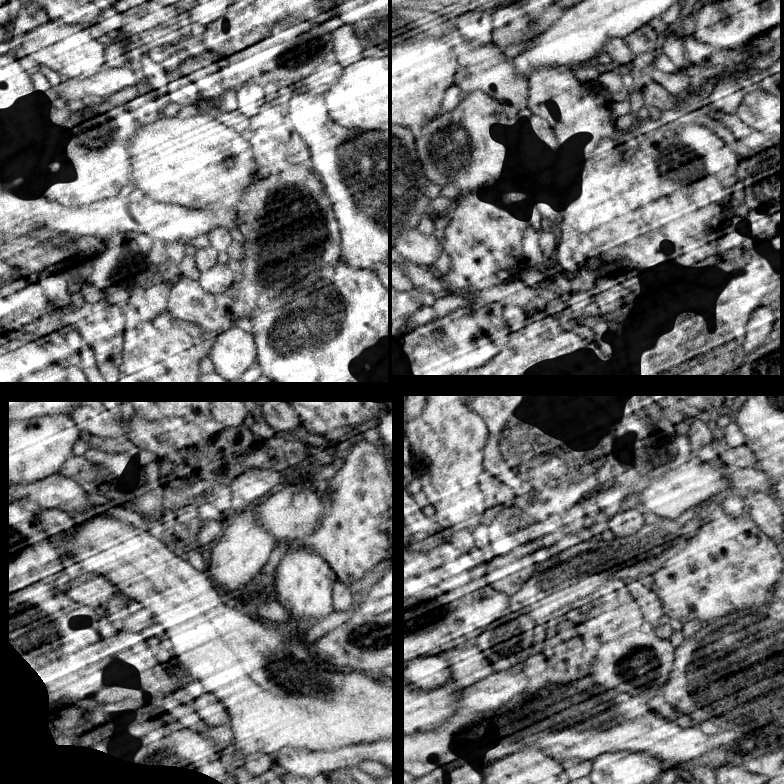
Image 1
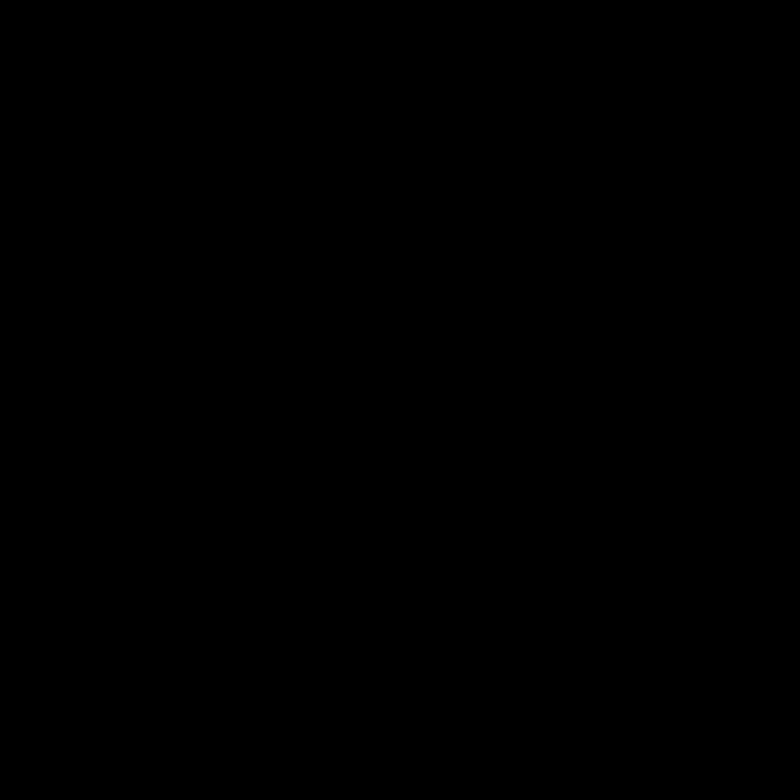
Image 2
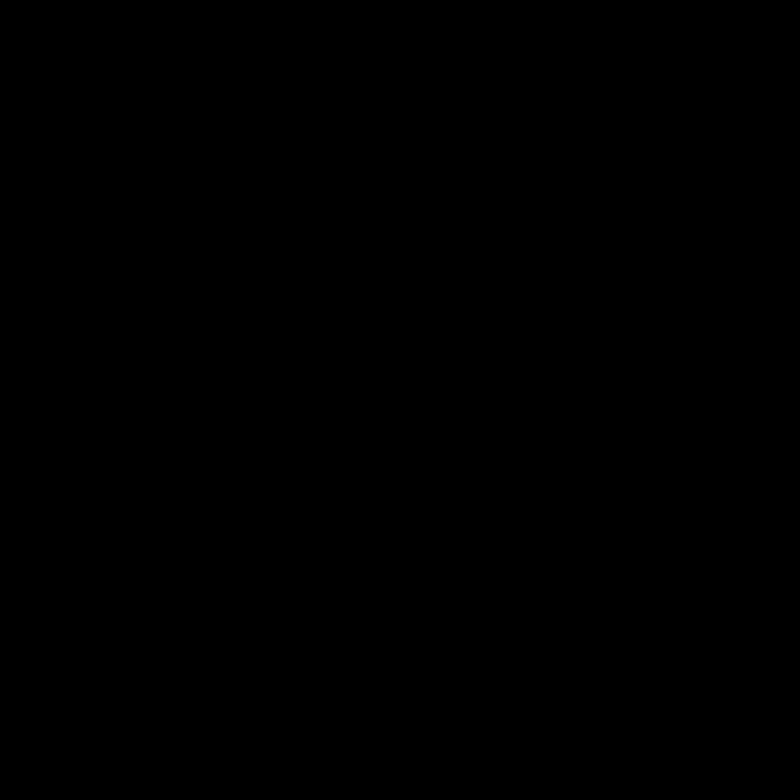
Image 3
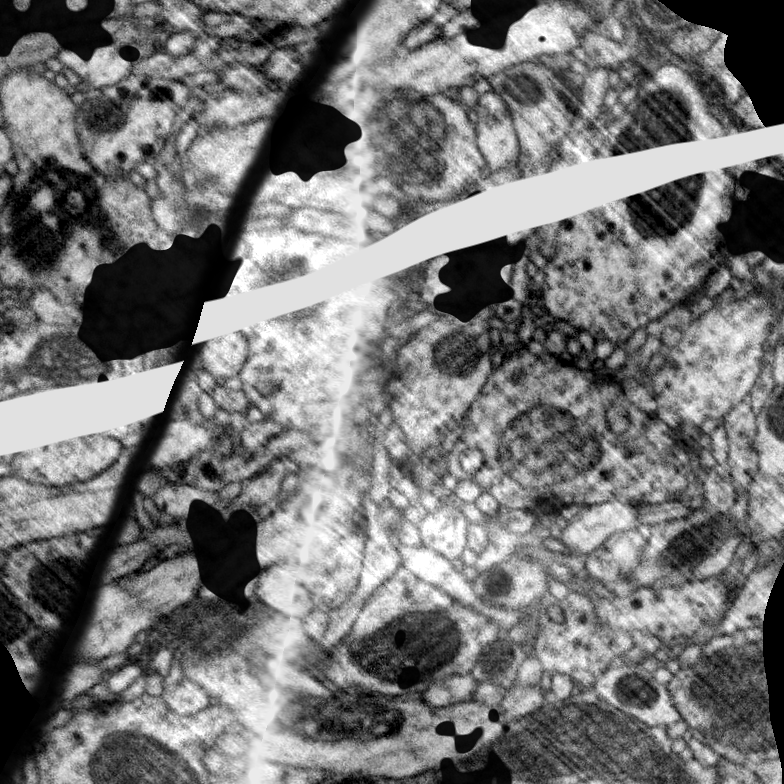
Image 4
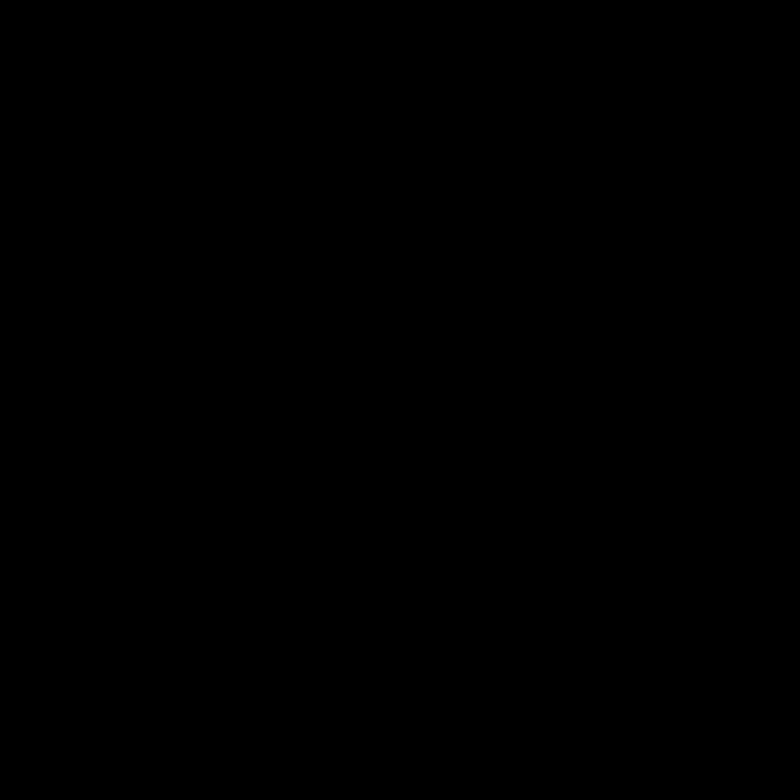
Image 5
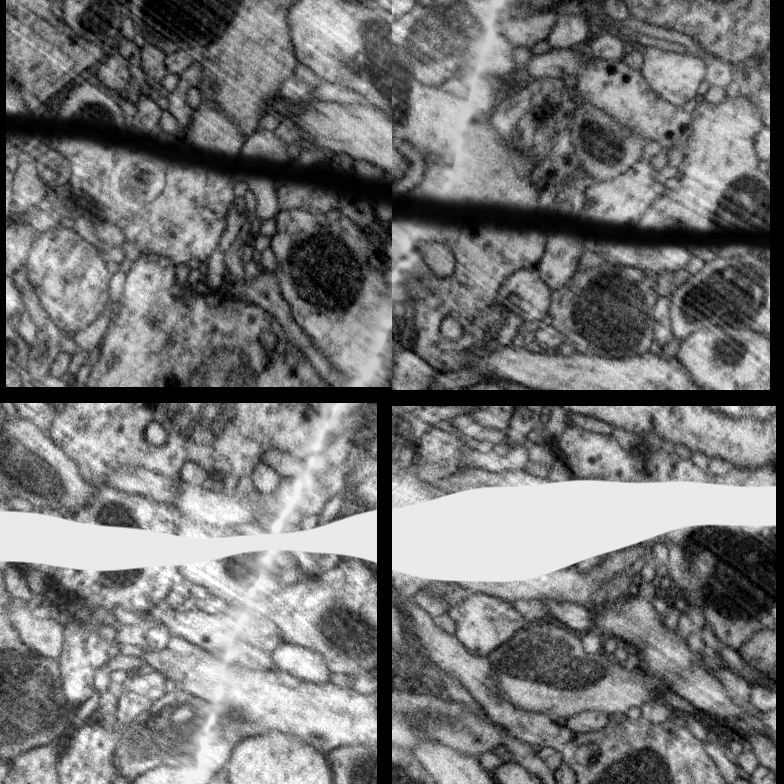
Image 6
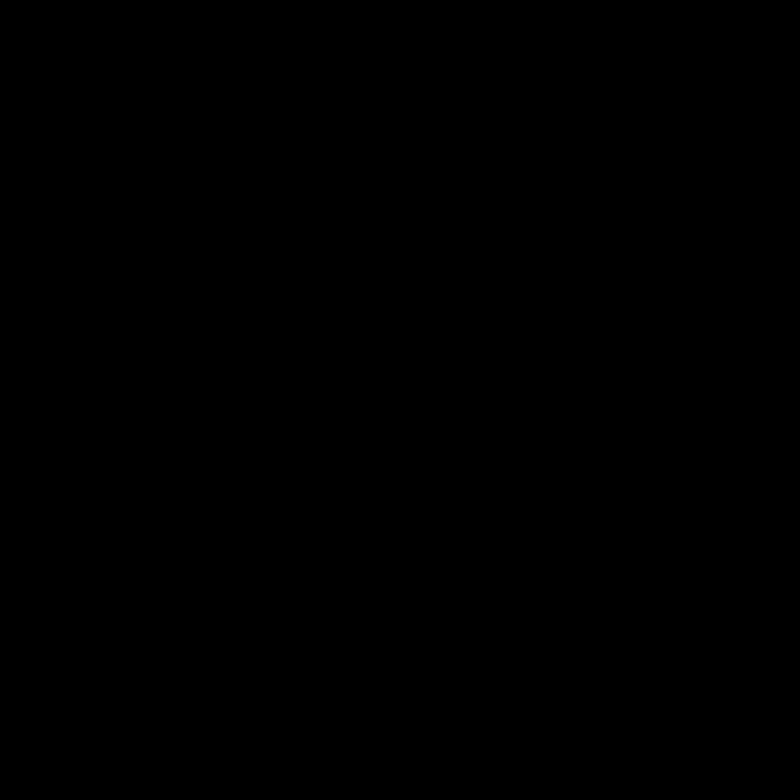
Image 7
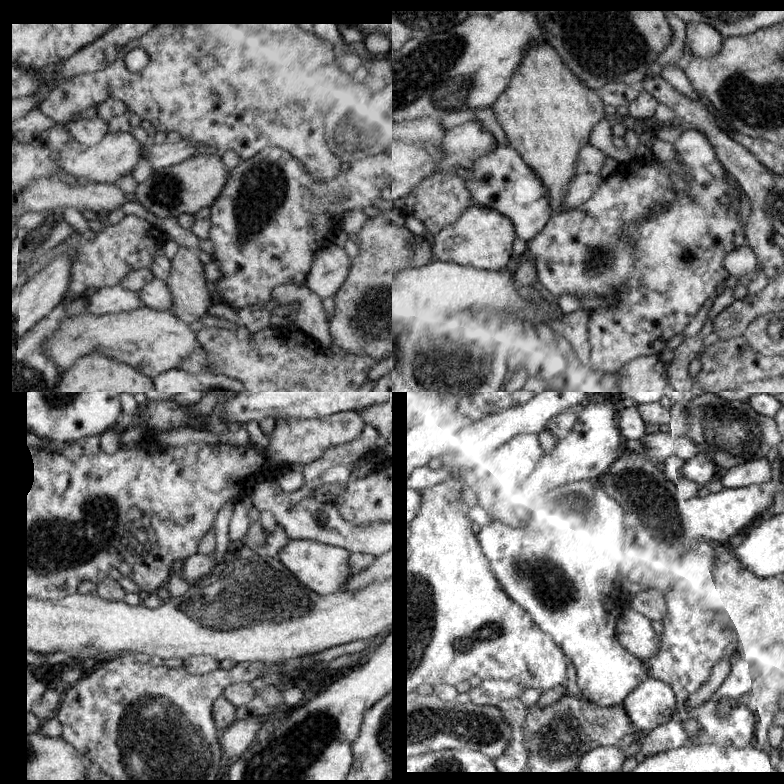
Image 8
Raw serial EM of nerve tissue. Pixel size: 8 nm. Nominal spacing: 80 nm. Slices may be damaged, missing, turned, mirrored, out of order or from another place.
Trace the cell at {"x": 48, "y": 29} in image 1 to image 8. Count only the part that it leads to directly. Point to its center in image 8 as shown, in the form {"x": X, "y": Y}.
{"x": 513, "y": 463}

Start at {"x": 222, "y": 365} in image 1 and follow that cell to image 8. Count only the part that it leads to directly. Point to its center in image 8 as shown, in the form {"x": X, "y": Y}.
{"x": 651, "y": 704}

